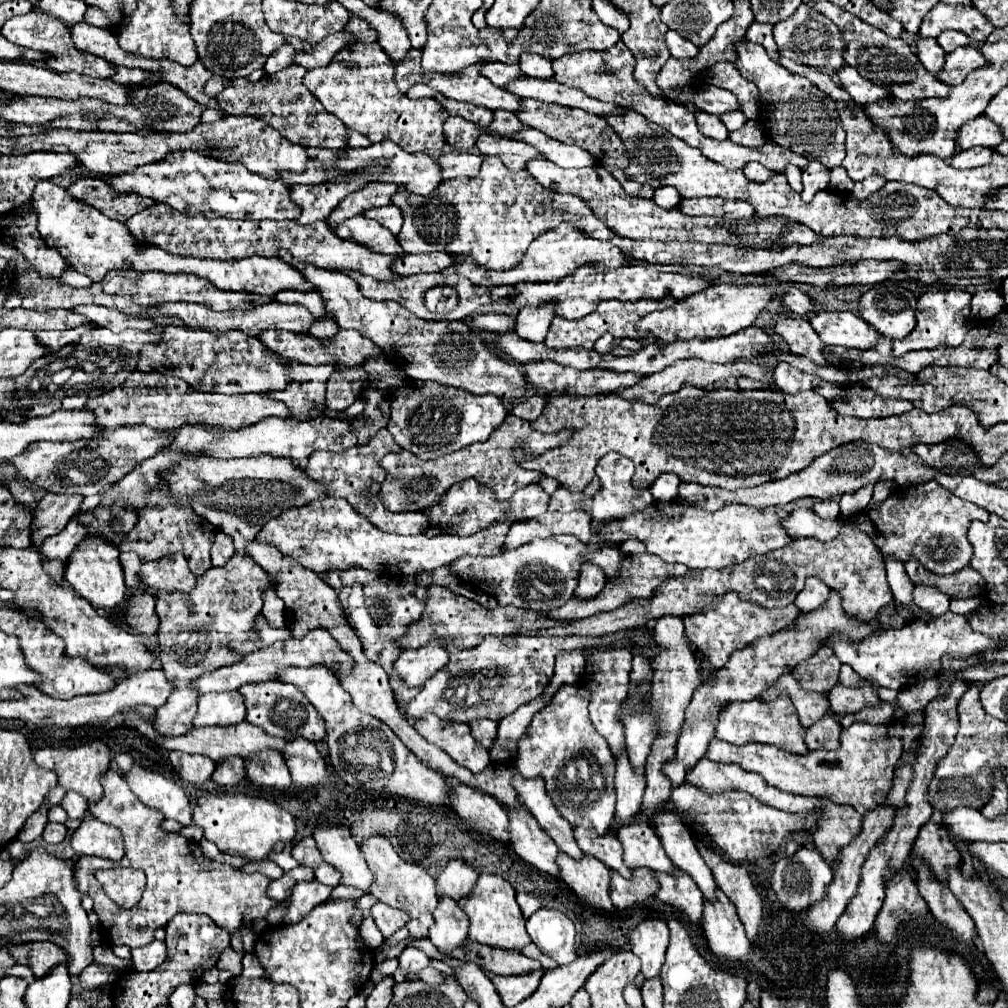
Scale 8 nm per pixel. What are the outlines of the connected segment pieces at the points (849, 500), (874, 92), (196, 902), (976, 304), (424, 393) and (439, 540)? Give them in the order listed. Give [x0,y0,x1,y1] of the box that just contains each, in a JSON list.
[[840,488,872,516],[836,66,888,104],[74,770,278,952],[972,290,1004,318],[390,378,508,460],[256,498,512,576]]

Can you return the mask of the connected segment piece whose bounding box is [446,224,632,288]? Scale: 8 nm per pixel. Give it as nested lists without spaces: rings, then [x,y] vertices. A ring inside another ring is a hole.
[[[560,224],[558,228],[540,234],[528,246],[528,252],[524,254],[522,262],[516,268],[512,268],[510,272],[486,272],[486,268],[478,268],[476,264],[470,264],[470,260],[466,260],[464,256],[456,256],[454,264],[446,272],[448,274],[460,274],[460,276],[468,278],[472,284],[492,288],[492,286],[518,284],[518,282],[558,282],[558,280],[562,280],[570,274],[574,274],[584,264],[596,264],[596,266],[602,266],[602,268],[616,270],[620,266],[628,266],[630,262],[632,262],[632,258],[626,256],[614,244],[610,244],[610,240],[596,240],[596,238],[584,234],[582,230],[574,228],[572,224]]]

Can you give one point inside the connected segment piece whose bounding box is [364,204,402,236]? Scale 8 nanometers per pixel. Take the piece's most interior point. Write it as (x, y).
(390, 217)

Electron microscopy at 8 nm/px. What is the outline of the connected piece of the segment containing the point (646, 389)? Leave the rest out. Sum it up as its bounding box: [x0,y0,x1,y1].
[612,360,772,404]

